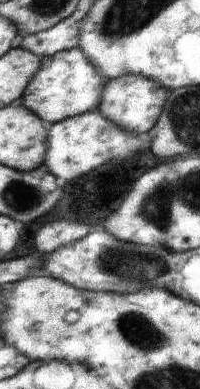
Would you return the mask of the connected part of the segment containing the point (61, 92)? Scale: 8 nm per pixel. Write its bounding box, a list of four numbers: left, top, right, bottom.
[22,49,109,124]

